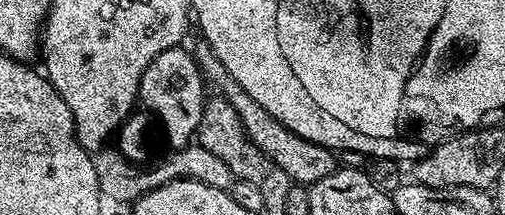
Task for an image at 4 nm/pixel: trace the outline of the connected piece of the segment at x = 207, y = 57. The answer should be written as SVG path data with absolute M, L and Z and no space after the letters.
M203 39L197 41L194 56L201 77L209 86L216 85L215 92L224 97L230 103L230 107L234 107L234 111L238 111L238 119L242 119L242 127L246 131L246 135L254 143L254 147L258 147L262 151L262 155L266 155L279 169L286 171L286 175L292 182L305 187L310 187L322 179L326 179L326 175L336 172L338 168L337 154L333 150L322 147L318 143L310 143L306 139L294 135L294 131L282 127L282 123L278 123L278 119L274 119L274 115L270 115L270 111L258 107L258 103L254 103L254 99L250 99L250 95L246 95L246 91L242 91L242 87L238 87L238 79L234 79L234 75L230 75L230 71L226 71L226 67L222 67L222 59L218 59L218 55L214 55L214 51L208 46L207 41Z

